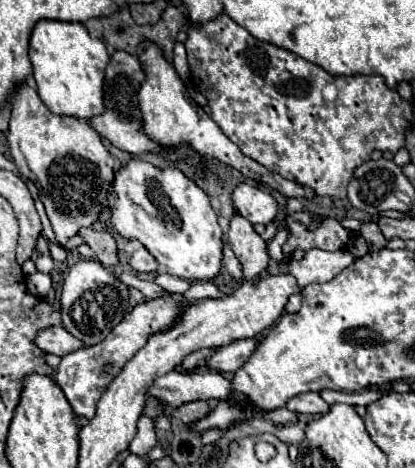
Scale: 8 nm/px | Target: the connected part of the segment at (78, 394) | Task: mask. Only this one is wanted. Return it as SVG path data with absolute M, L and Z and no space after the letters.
M165 290L159 298L149 298L141 304L137 304L133 310L129 310L103 342L89 346L89 348L79 348L79 350L63 356L61 364L57 368L57 374L55 374L55 382L65 392L73 412L91 420L101 394L107 390L107 386L113 382L113 378L121 372L125 362L129 362L137 354L137 350L141 350L145 346L145 342L151 334L159 334L159 332L173 328L187 306L191 306L191 302L187 302L183 298L183 294Z

